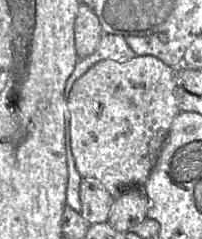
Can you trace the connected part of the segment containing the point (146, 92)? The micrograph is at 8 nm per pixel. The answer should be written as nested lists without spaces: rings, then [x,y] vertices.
[[[136,56],[125,62],[103,60],[73,84],[67,109],[70,115],[71,150],[82,178],[98,181],[114,198],[131,187],[143,187],[155,167],[174,118],[181,112],[175,100],[175,68],[154,56]]]

